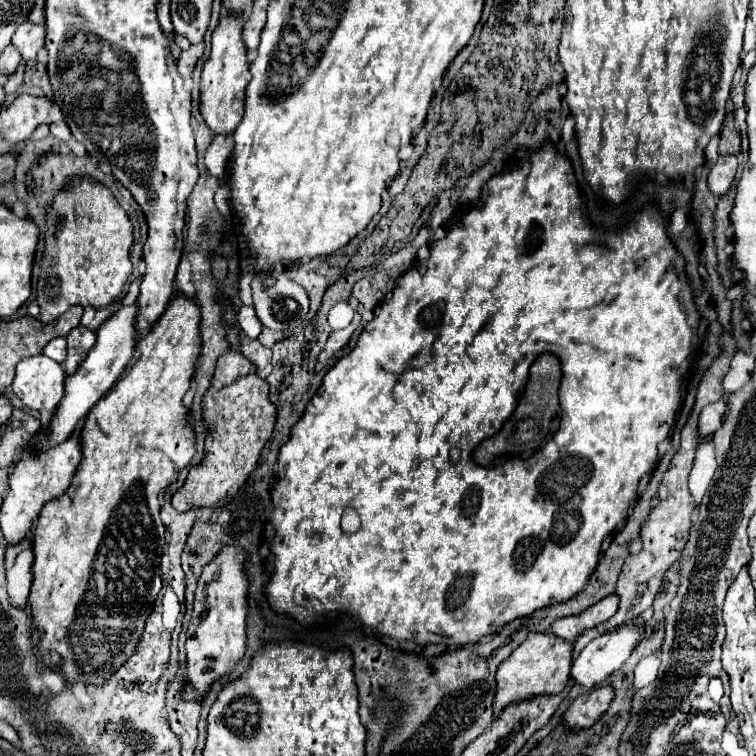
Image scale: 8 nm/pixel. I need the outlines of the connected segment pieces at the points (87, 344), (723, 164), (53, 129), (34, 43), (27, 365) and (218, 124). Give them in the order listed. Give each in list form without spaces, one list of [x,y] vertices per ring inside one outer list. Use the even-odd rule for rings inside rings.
[[[78,325],[76,329],[72,329],[66,337],[68,341],[68,357],[64,361],[64,369],[68,375],[74,375],[76,369],[80,367],[80,363],[84,361],[84,357],[90,353],[92,345],[96,343],[96,335],[92,331],[88,331],[86,327]]]
[[[720,155],[718,161],[714,163],[710,175],[708,175],[708,187],[710,187],[710,191],[716,197],[724,195],[730,189],[732,181],[736,177],[736,171],[738,171],[738,157],[736,155],[726,155],[726,157]]]
[[[64,121],[52,123],[52,125],[50,125],[50,133],[52,133],[56,139],[60,139],[60,141],[70,141],[70,137],[72,137],[72,133],[70,133],[70,129],[68,129],[68,125],[66,125]]]
[[[26,21],[16,29],[12,45],[16,47],[16,51],[24,61],[34,61],[38,51],[44,47],[44,27]]]
[[[36,355],[16,365],[12,391],[28,409],[52,415],[64,397],[64,379],[62,365],[44,355]]]
[[[230,13],[230,15],[220,17],[220,23],[212,33],[210,59],[206,61],[204,71],[202,71],[202,103],[200,103],[200,111],[202,111],[206,123],[210,125],[210,129],[214,133],[232,133],[236,129],[236,125],[240,125],[240,117],[244,115],[244,91],[246,91],[248,83],[252,81],[252,73],[250,73],[248,49],[246,49],[244,39],[242,39],[242,27],[244,27],[244,17]]]

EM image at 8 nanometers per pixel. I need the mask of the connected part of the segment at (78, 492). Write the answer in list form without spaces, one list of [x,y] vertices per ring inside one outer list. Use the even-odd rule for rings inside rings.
[[[174,293],[174,297],[170,299],[166,311],[160,315],[160,319],[152,325],[152,329],[138,341],[136,345],[136,353],[132,359],[132,365],[128,365],[128,371],[124,371],[124,377],[120,377],[120,381],[116,381],[116,385],[90,409],[84,429],[82,429],[82,461],[72,477],[72,485],[66,489],[66,493],[62,493],[60,497],[48,501],[48,505],[44,505],[44,509],[40,511],[38,523],[36,523],[36,531],[34,531],[34,581],[32,581],[32,591],[30,591],[30,605],[32,605],[32,617],[34,623],[44,629],[44,637],[38,643],[38,651],[44,657],[44,663],[50,665],[50,655],[48,651],[58,651],[60,657],[64,659],[64,669],[62,675],[66,681],[78,679],[82,683],[104,683],[104,679],[108,679],[118,665],[122,665],[124,659],[128,659],[128,655],[134,653],[136,641],[140,639],[140,633],[144,631],[144,623],[152,611],[154,599],[158,595],[158,591],[162,589],[162,581],[160,581],[160,555],[164,549],[164,539],[166,539],[166,529],[164,523],[160,521],[160,501],[158,501],[158,493],[162,489],[166,489],[170,483],[174,483],[180,475],[180,471],[192,461],[192,457],[196,455],[196,431],[190,425],[190,407],[184,405],[184,395],[188,393],[190,385],[192,385],[192,377],[196,373],[196,363],[202,351],[202,339],[200,339],[200,307],[196,305],[196,301],[184,293]]]

